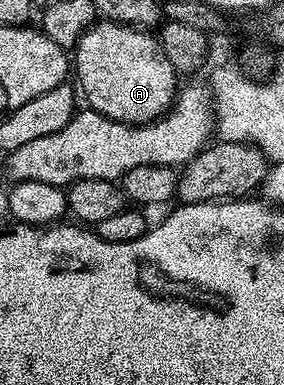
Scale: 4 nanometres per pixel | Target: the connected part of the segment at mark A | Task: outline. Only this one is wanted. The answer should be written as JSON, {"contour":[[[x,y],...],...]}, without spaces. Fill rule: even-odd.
{"contour":[[[102,19],[77,39],[76,52],[76,83],[92,111],[124,124],[148,124],[172,108],[179,91],[179,73],[167,62],[161,41],[152,31]]]}

